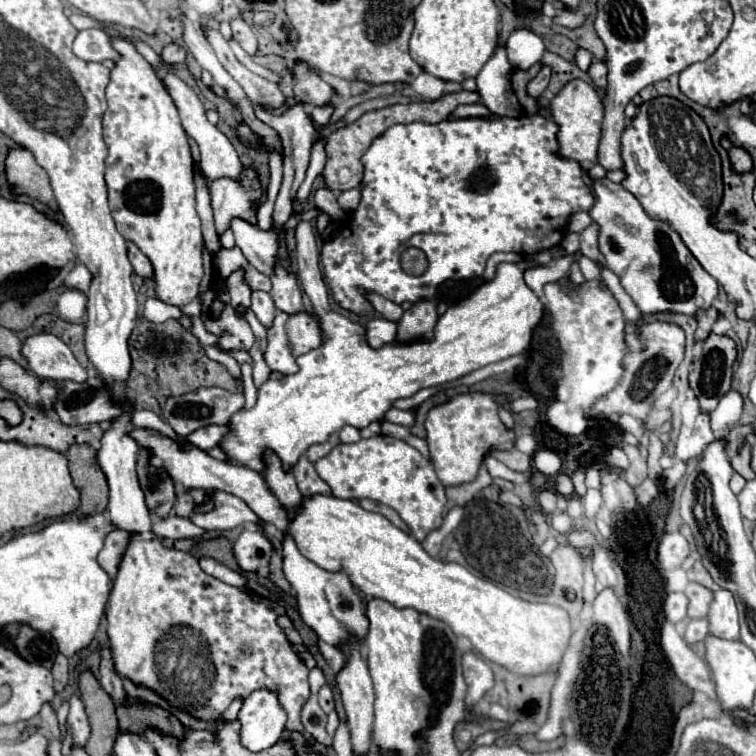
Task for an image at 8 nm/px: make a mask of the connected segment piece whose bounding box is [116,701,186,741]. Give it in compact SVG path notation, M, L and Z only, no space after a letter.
M130 701L130 705L118 707L116 715L120 721L120 731L124 731L124 733L144 735L146 729L158 729L162 735L178 737L180 741L182 741L182 737L186 737L180 721L156 705L148 705L148 703L140 705L140 703Z

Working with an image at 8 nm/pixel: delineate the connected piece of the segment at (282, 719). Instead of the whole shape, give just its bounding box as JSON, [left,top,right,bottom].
[238,689,286,753]

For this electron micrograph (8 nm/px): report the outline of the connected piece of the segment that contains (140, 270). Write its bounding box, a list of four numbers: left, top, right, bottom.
[128,241,152,277]

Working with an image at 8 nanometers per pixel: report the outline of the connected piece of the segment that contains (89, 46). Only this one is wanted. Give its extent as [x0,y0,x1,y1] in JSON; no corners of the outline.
[72,29,118,63]

